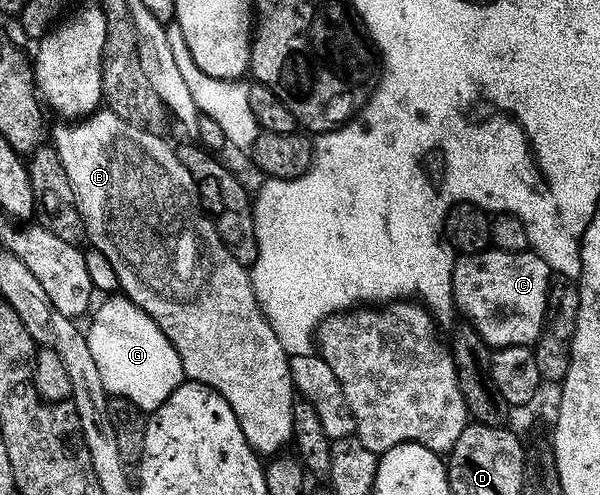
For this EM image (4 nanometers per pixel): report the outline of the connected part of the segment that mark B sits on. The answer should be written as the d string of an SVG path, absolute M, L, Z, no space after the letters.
M107 108L97 110L94 117L83 124L60 125L64 126L54 127L53 125L51 127L51 145L62 160L62 166L72 184L72 191L76 195L78 208L84 212L84 218L88 221L88 238L92 241L91 245L104 253L106 260L110 260L110 264L114 266L123 297L131 300L138 308L142 308L142 312L149 314L154 320L154 324L158 324L158 328L162 328L162 332L175 348L178 360L182 362L185 379L206 384L214 392L218 392L218 396L222 396L222 400L226 400L226 404L230 404L234 416L238 416L238 428L242 428L242 436L246 436L250 448L260 456L265 456L264 454L268 454L267 456L279 455L283 451L280 449L292 442L294 389L288 367L290 356L282 348L282 344L278 344L278 336L274 336L274 328L270 328L268 318L262 312L262 308L254 296L249 267L243 266L222 240L216 223L212 221L212 215L204 209L204 201L200 198L200 187L196 185L194 176L190 172L186 172L186 164L182 164L182 160L178 160L176 146L173 143L168 143L167 137L152 135L142 127L136 127L134 124L120 119Z

